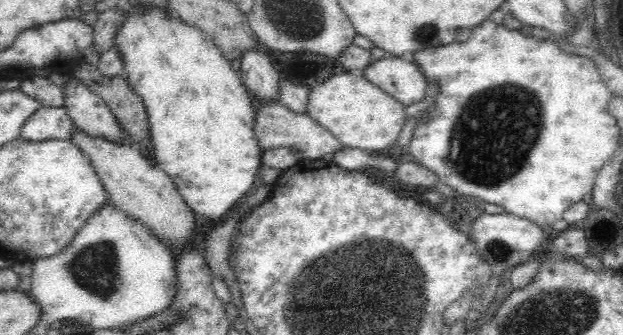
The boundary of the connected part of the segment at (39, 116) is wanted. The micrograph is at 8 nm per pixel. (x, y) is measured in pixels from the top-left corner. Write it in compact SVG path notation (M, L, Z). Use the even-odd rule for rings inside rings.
M41 106L21 127L19 137L28 141L67 140L75 130L64 107Z

